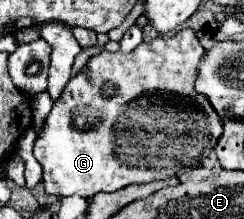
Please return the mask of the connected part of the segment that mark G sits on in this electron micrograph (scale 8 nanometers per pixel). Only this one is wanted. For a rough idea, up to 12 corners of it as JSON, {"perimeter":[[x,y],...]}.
{"perimeter":[[193,29],[91,57],[35,139],[45,191],[201,165]]}

